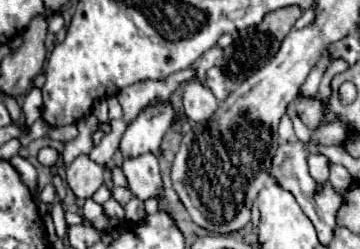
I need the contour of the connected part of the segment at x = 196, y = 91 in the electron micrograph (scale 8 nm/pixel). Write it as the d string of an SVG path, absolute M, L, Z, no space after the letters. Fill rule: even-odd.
M188 82L184 86L184 112L188 122L206 122L218 110L218 100L202 84Z

